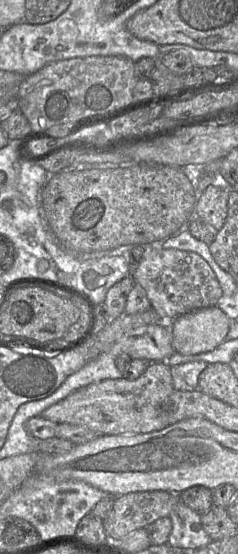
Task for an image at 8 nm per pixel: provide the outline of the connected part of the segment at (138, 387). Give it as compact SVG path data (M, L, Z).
M149 362L144 373L135 380L106 379L77 389L64 399L45 409L40 416L57 424L85 426L98 434L143 434L168 426L162 418L162 404L175 390L170 365Z

